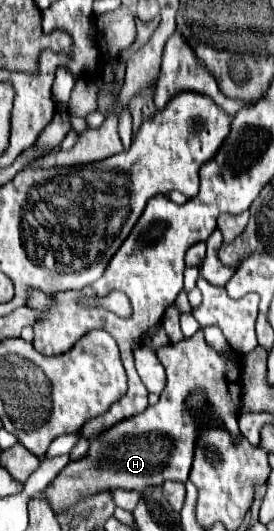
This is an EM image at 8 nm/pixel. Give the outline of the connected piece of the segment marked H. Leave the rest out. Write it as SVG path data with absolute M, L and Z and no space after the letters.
M198 330L188 340L160 346L156 356L164 364L168 376L168 384L162 390L158 404L148 406L142 414L116 422L114 426L94 434L88 440L88 454L63 468L50 488L46 488L46 494L42 494L42 498L56 514L66 512L74 504L100 494L106 488L142 490L166 480L186 482L200 424L194 420L194 416L188 416L184 400L196 388L208 392L208 396L214 400L214 416L220 416L226 428L230 428L232 434L238 434L238 404L242 400L242 356L236 350L228 348L218 352L206 342L204 332Z

